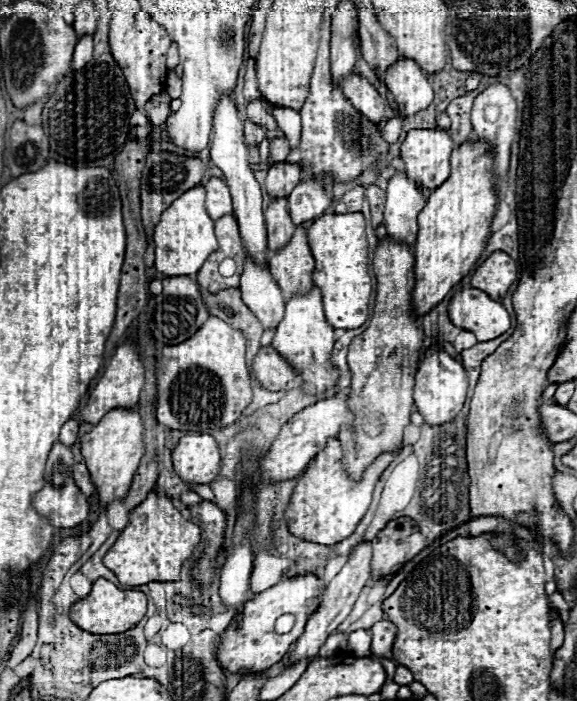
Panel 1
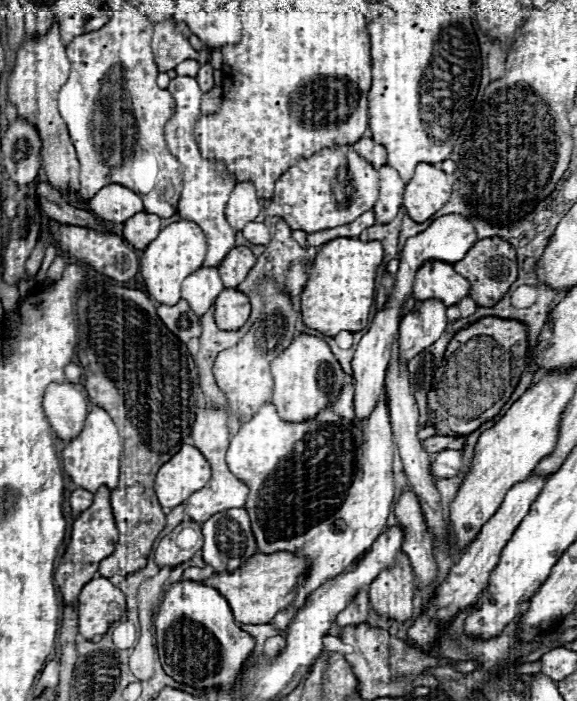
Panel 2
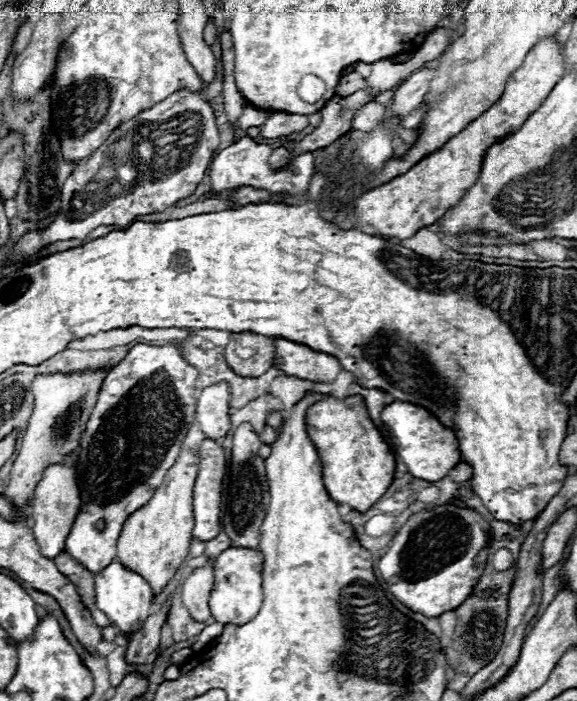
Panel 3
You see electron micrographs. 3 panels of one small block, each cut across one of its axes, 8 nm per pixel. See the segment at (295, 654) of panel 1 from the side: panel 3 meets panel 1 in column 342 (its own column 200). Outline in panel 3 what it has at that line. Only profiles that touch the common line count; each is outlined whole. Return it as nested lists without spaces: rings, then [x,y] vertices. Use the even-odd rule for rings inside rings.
[[[206,558],[206,566],[196,568],[188,574],[184,588],[182,588],[182,600],[192,618],[196,620],[208,620],[212,618],[208,608],[208,596],[214,584],[214,560]]]

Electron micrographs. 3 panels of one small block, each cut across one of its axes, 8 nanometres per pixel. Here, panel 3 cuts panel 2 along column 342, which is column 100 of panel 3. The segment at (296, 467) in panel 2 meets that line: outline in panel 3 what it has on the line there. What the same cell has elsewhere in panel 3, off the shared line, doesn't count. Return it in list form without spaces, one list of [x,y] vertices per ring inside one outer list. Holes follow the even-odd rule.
[[[136,344],[104,378],[96,406],[82,434],[78,456],[78,486],[82,510],[78,512],[66,550],[90,572],[98,574],[116,558],[116,542],[132,512],[142,508],[170,464],[194,420],[196,372],[182,358],[178,346]]]

